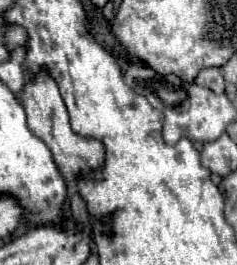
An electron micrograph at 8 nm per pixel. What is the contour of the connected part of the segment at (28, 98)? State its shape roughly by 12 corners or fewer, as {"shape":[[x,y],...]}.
{"shape":[[25,83],[29,129],[67,181],[103,165],[103,143],[71,131],[57,83]]}

